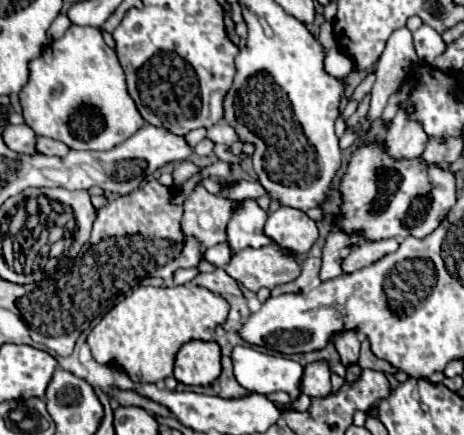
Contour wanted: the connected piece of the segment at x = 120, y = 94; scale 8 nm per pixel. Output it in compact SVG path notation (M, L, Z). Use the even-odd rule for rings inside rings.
M72 25L62 39L52 41L40 57L30 61L30 81L20 91L20 105L24 123L36 133L44 135L56 141L62 141L70 149L92 149L92 151L106 151L122 141L126 141L130 135L134 135L142 125L144 119L140 117L132 97L126 91L126 81L122 67L118 63L118 57L114 49L110 49L100 29L96 27L80 27Z

